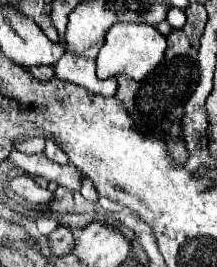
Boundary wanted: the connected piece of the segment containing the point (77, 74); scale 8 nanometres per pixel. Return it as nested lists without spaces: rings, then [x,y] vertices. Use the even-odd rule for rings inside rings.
[[[65,53],[57,63],[55,63],[55,75],[77,83],[81,87],[85,87],[91,93],[103,95],[103,97],[111,97],[117,93],[117,79],[109,77],[109,79],[97,79],[95,77],[95,59],[87,59],[83,55],[77,53]]]

